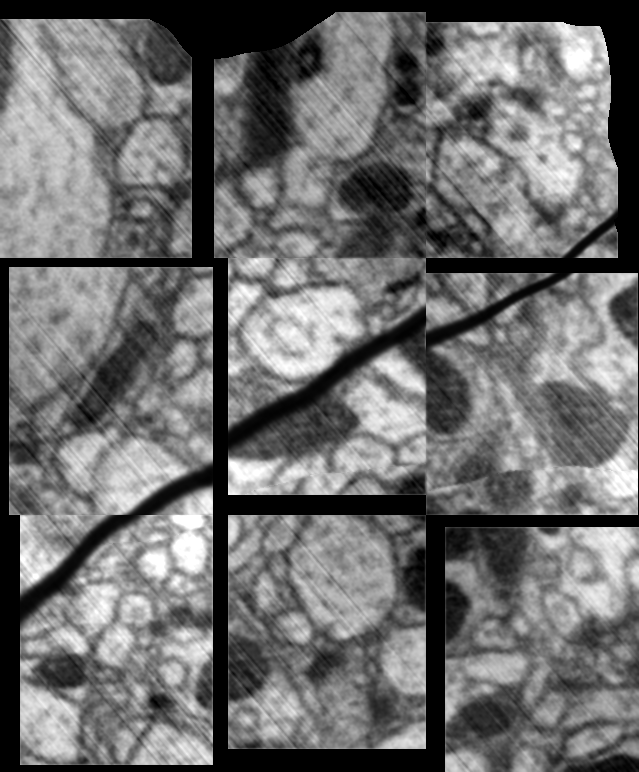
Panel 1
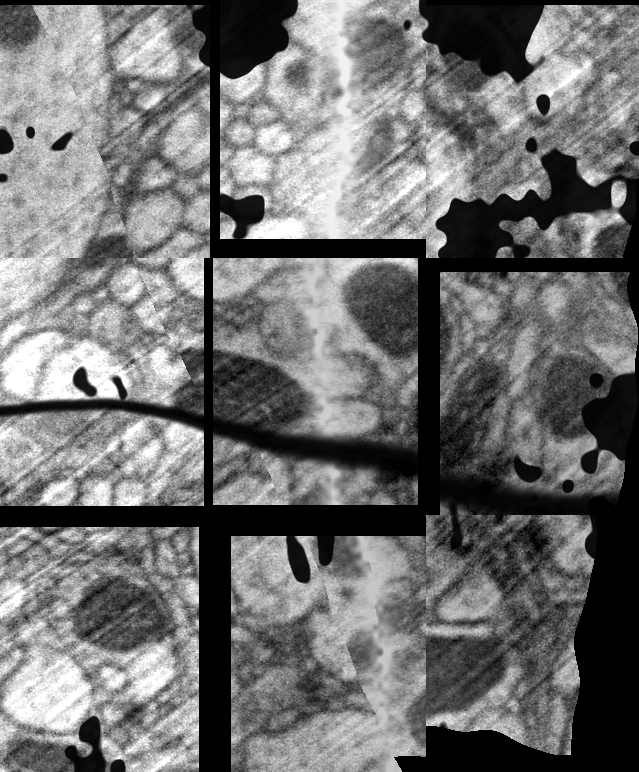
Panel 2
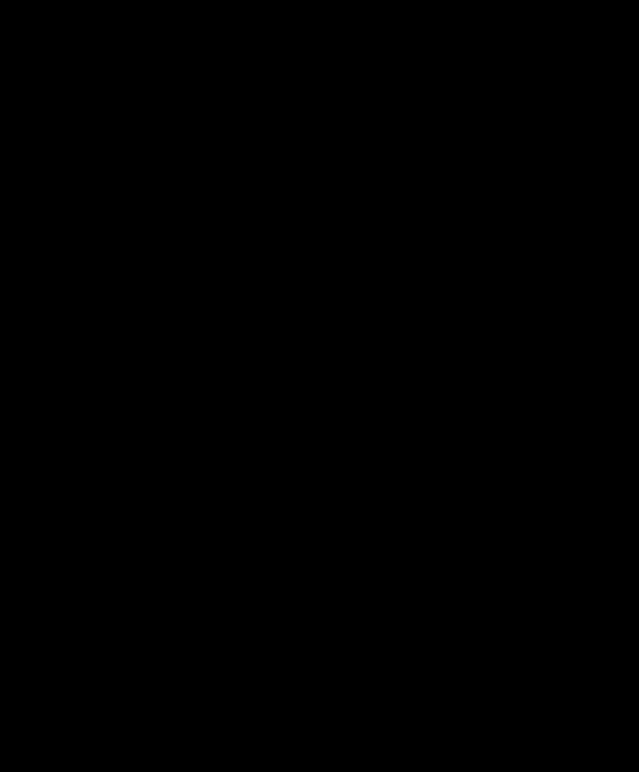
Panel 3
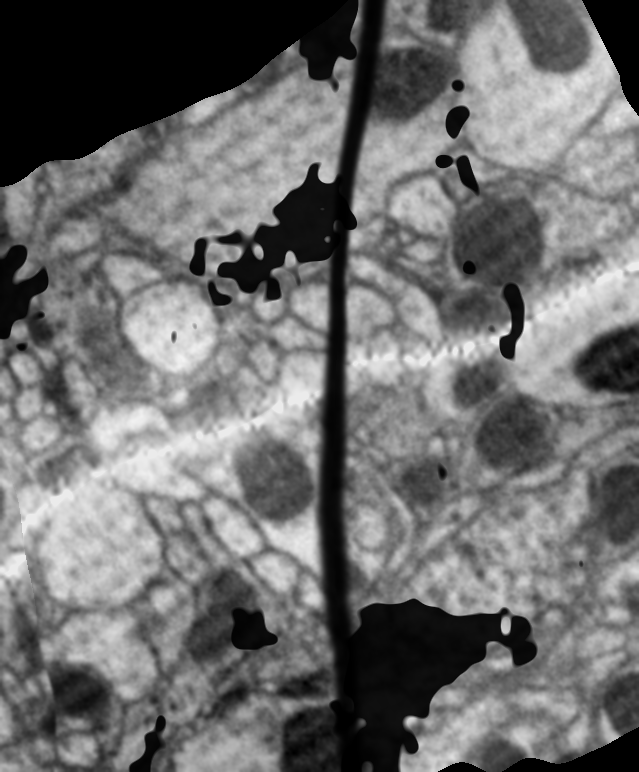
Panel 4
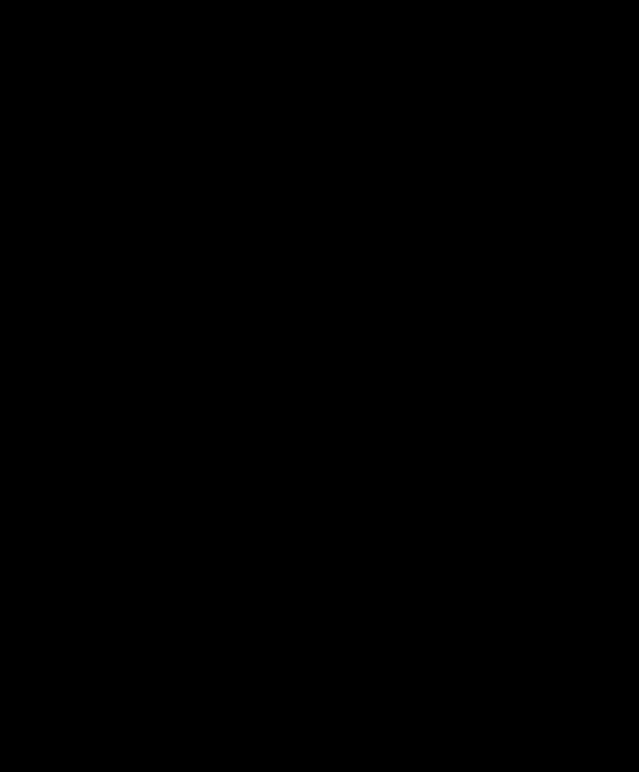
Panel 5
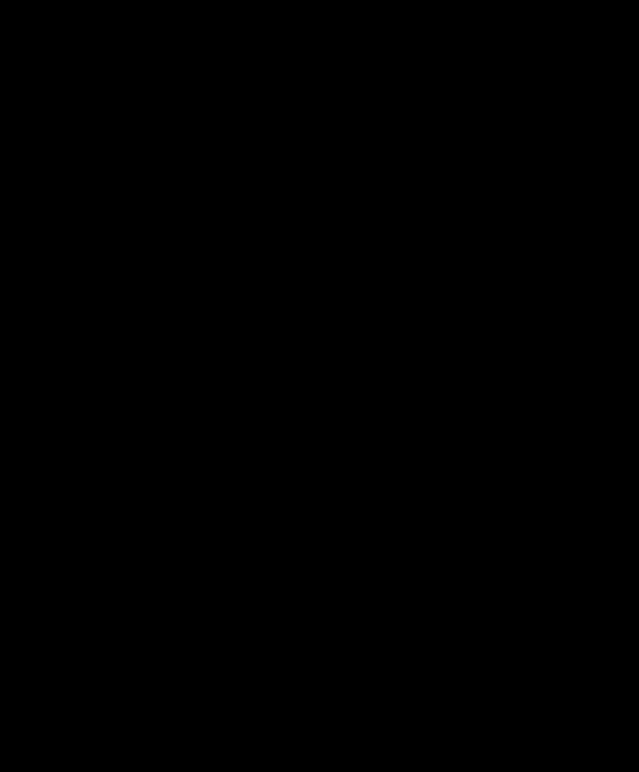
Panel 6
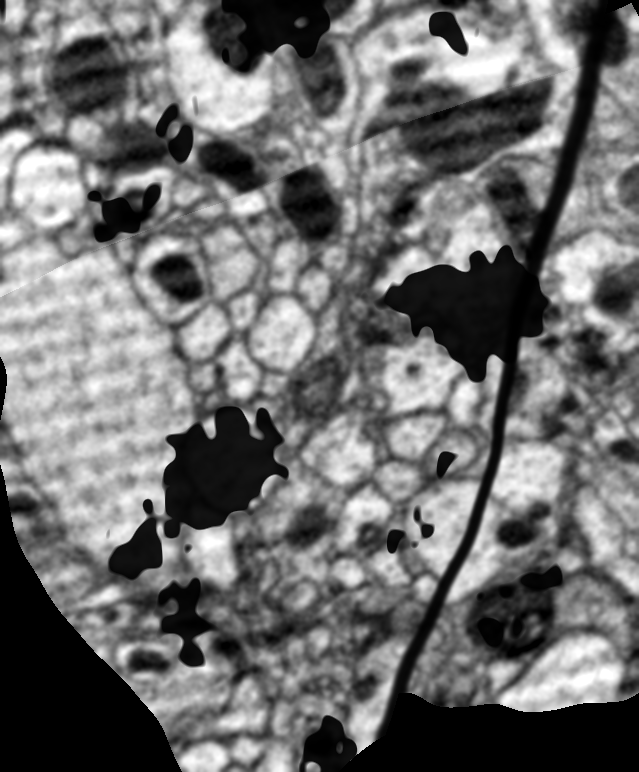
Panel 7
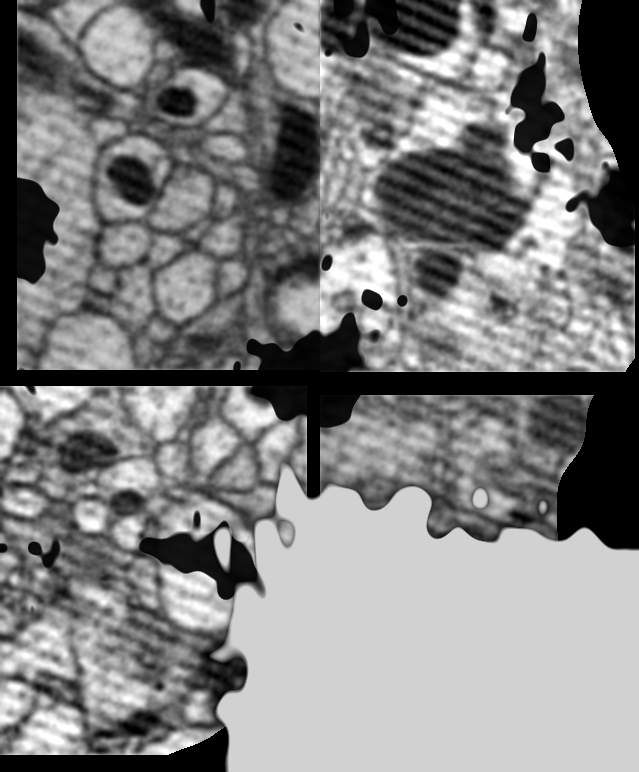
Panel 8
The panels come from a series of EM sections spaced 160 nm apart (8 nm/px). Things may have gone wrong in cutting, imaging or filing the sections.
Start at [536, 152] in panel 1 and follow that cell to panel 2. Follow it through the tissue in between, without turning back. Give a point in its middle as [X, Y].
[557, 73]

